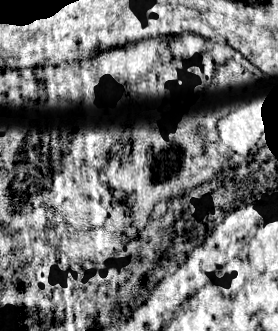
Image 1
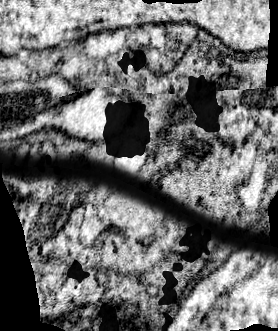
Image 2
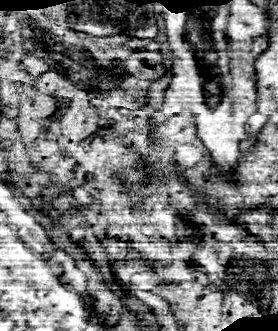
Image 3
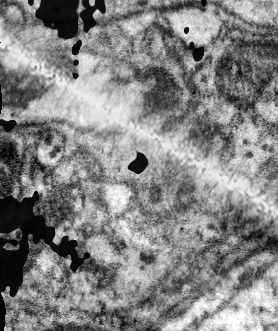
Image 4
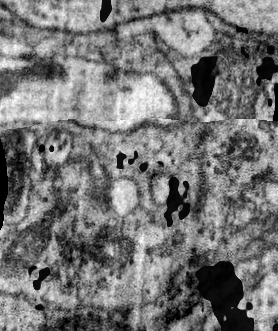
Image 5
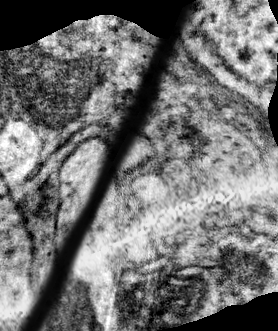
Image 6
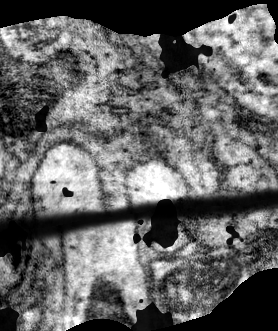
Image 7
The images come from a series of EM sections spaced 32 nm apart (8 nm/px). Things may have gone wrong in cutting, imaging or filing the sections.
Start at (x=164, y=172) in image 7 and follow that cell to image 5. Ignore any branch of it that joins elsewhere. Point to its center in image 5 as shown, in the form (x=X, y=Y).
(x=161, y=185)

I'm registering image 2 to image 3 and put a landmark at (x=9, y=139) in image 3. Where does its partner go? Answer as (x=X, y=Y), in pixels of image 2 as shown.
(x=144, y=287)

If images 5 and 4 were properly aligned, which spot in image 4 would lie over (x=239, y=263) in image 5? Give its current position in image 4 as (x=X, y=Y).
(x=231, y=271)

